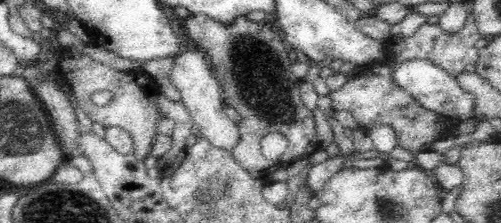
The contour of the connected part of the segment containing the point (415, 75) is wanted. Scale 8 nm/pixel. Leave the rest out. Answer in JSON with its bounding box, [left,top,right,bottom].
[394,59,476,123]

